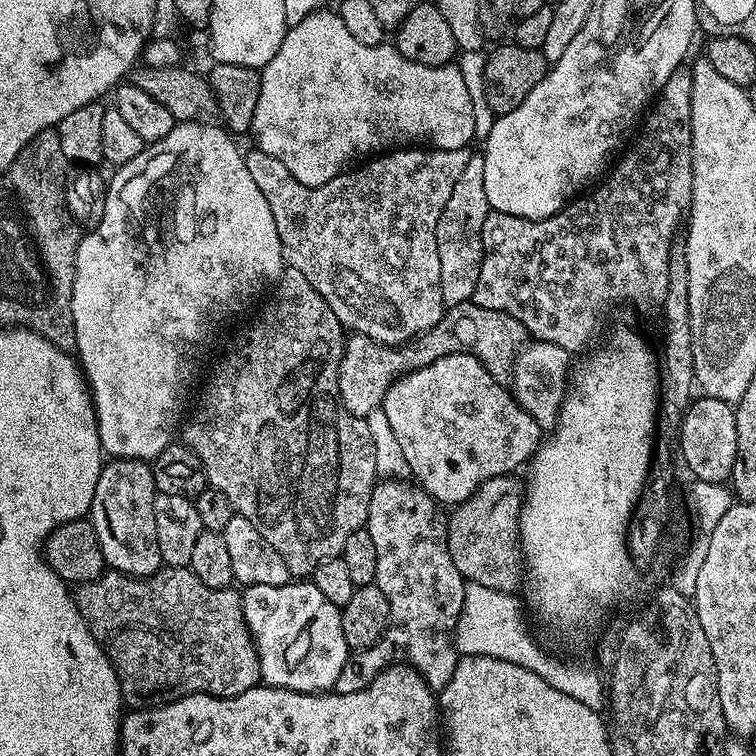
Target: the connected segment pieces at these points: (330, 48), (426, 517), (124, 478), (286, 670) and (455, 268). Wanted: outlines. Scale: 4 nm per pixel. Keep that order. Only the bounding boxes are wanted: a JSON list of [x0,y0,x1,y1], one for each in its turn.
[[251,11,477,188],[366,478,458,604],[90,458,160,576],[243,582,350,693],[436,154,489,305]]

